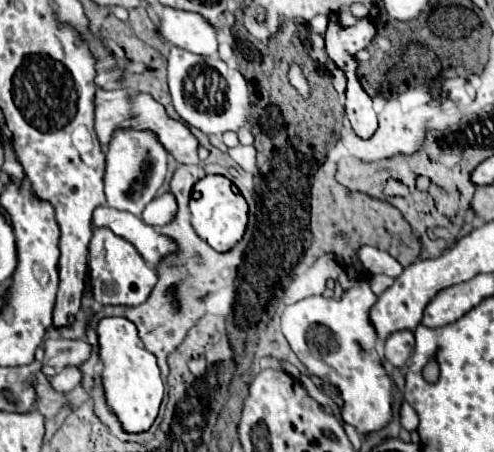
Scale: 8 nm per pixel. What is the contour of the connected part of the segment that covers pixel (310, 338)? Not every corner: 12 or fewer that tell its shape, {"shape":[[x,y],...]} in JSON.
{"shape":[[367,281],[287,305],[281,331],[359,435],[393,419]]}

